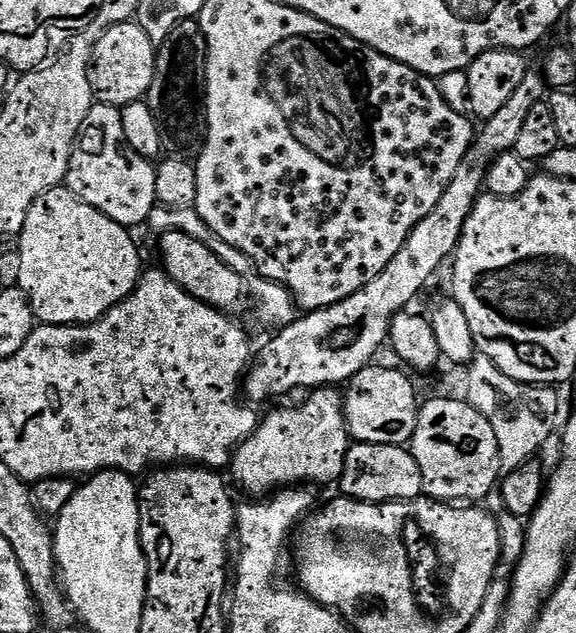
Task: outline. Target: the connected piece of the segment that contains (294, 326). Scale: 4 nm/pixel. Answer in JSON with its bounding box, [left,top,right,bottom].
[243,71,546,405]

